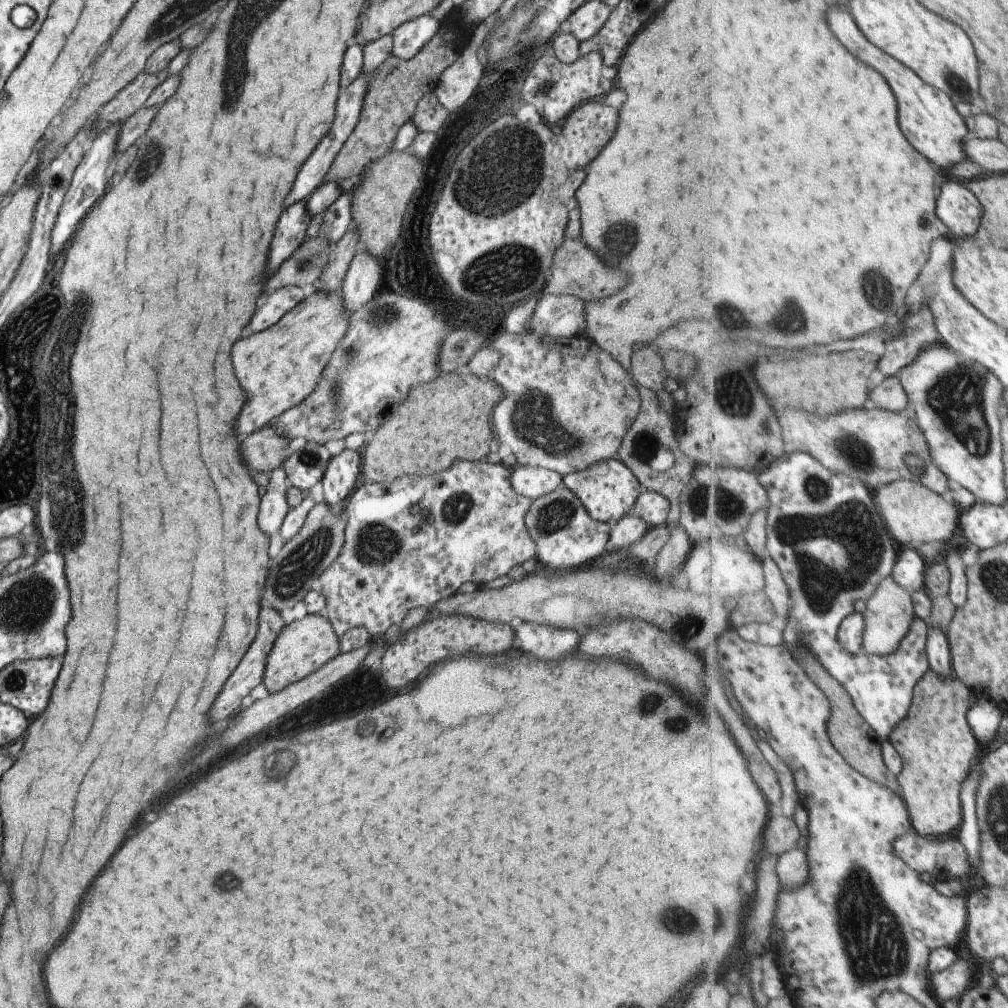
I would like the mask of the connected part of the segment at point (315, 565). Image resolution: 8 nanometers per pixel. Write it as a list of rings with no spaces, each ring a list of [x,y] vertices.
[[[327,502],[313,504],[311,510],[301,525],[301,530],[287,540],[287,544],[282,544],[278,553],[273,556],[271,572],[265,578],[265,588],[261,598],[265,598],[277,612],[282,613],[284,610],[297,609],[299,600],[311,590],[316,589],[317,580],[323,570],[335,562],[341,546],[343,546],[345,530],[345,520],[343,510],[327,506]]]

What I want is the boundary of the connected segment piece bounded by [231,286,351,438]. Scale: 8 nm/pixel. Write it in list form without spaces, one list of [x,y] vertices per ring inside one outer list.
[[[341,286],[333,294],[309,291],[275,326],[241,338],[231,346],[233,374],[247,394],[247,402],[235,420],[237,436],[247,436],[269,425],[279,414],[303,402],[315,390],[321,370],[349,326],[351,312],[343,310]]]

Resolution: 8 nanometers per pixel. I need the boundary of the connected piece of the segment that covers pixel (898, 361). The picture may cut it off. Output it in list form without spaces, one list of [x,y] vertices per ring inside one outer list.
[[[921,302],[920,310],[906,315],[907,330],[903,336],[886,342],[887,349],[878,364],[878,370],[886,377],[898,376],[900,370],[915,362],[919,352],[938,342],[933,312],[929,304]]]

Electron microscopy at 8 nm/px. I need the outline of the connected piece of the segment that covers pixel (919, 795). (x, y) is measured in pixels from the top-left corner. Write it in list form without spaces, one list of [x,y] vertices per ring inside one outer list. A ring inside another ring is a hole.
[[[930,669],[926,676],[915,686],[914,701],[910,713],[903,722],[895,726],[889,741],[902,759],[902,771],[898,774],[899,784],[902,787],[902,798],[910,811],[913,828],[923,836],[947,836],[953,830],[960,828],[963,822],[962,788],[973,766],[974,759],[979,756],[981,746],[976,736],[971,732],[967,714],[974,705],[976,695],[974,691],[961,682],[953,672],[949,676],[937,674]]]

